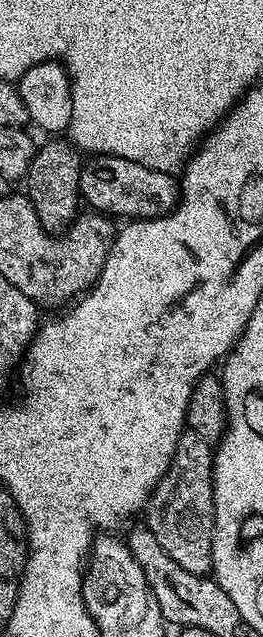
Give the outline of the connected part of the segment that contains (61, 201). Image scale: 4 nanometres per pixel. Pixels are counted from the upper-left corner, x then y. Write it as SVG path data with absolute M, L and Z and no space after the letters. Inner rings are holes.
M52 138L37 149L28 169L28 177L24 184L28 186L26 196L35 206L38 218L43 227L52 233L59 233L75 221L81 205L80 168L82 165L79 153L72 144L64 138ZM62 139L62 140L58 140Z

